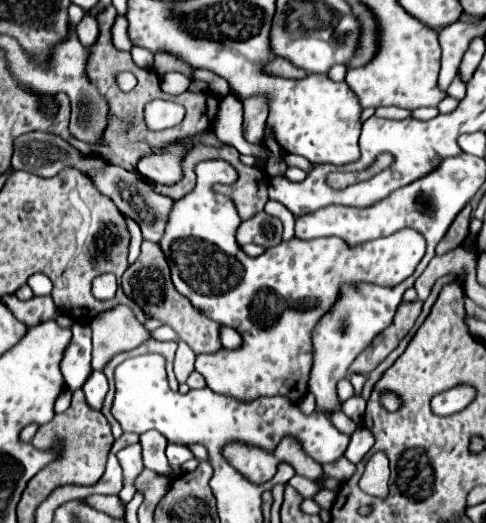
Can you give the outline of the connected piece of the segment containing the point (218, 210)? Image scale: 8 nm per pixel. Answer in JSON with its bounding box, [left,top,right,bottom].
[161,160,425,402]

